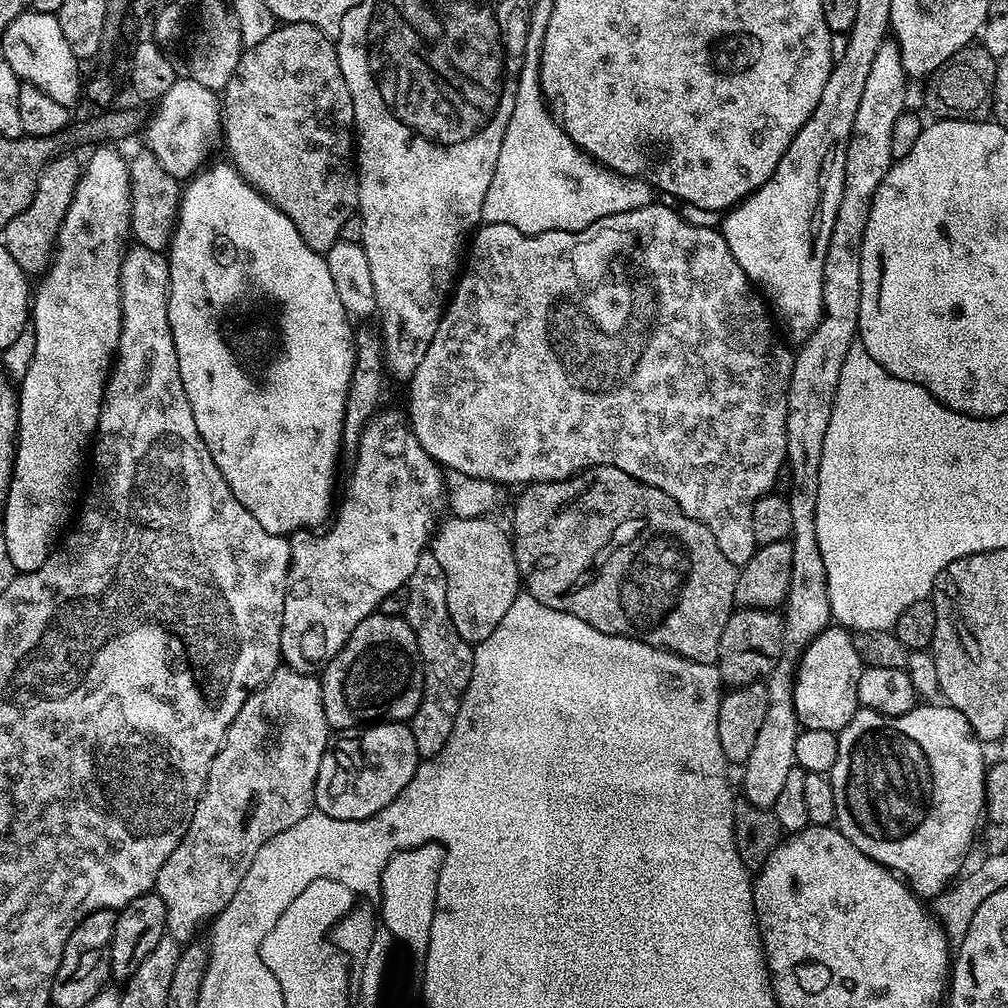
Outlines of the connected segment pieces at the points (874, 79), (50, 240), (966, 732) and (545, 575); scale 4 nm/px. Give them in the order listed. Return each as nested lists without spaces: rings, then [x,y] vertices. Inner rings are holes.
[[[895,39],[884,40],[882,46],[878,46],[878,55],[870,66],[870,75],[862,90],[862,102],[858,102],[858,114],[854,114],[852,137],[846,154],[844,192],[875,194],[882,178],[892,167],[894,161],[890,150],[890,134],[894,130],[894,122],[898,122],[900,115],[906,111],[904,103],[909,83],[910,77],[902,66],[902,54]]]
[[[58,154],[42,170],[38,178],[38,186],[32,201],[24,207],[2,229],[2,246],[18,262],[18,266],[25,274],[40,274],[52,263],[52,254],[56,246],[56,236],[60,232],[62,222],[66,218],[66,210],[74,198],[74,190],[80,181],[82,171],[81,161],[72,156]]]
[[[924,702],[912,708],[901,716],[887,716],[878,714],[874,710],[863,706],[856,709],[854,718],[844,729],[838,733],[838,758],[834,762],[830,773],[832,789],[834,790],[834,806],[836,807],[835,827],[840,829],[841,834],[850,838],[862,854],[874,858],[883,868],[889,868],[897,876],[903,878],[908,887],[921,898],[934,898],[939,892],[944,891],[949,884],[953,883],[961,875],[960,867],[968,856],[968,847],[976,836],[976,827],[980,824],[980,816],[985,815],[984,806],[984,777],[986,775],[986,763],[984,764],[984,752],[981,741],[976,739],[970,722],[966,722],[966,714],[962,714],[957,708],[948,707],[944,702]]]
[[[594,466],[593,468],[587,468],[585,472],[571,476],[568,480],[551,480],[550,482],[542,482],[541,484],[529,484],[521,492],[524,493],[517,498],[516,505],[512,508],[512,528],[510,524],[510,535],[512,537],[512,549],[516,555],[516,565],[520,571],[520,579],[523,587],[526,589],[527,595],[538,598],[538,602],[542,602],[542,606],[550,606],[550,610],[562,610],[566,614],[574,614],[574,618],[582,618],[582,622],[594,626],[594,630],[602,630],[611,636],[626,636],[630,640],[640,640],[642,643],[654,646],[658,650],[671,652],[673,656],[682,656],[685,660],[693,660],[699,664],[716,664],[719,661],[722,630],[726,626],[729,616],[732,615],[734,605],[736,604],[734,590],[740,577],[740,568],[734,562],[730,562],[730,558],[726,558],[726,554],[722,554],[721,548],[718,547],[718,542],[714,542],[714,534],[710,534],[710,530],[706,526],[702,526],[702,522],[690,518],[690,514],[683,512],[678,506],[678,502],[674,502],[674,498],[670,498],[670,494],[666,494],[649,484],[644,484],[638,478],[626,474],[626,470],[618,470],[614,466]]]

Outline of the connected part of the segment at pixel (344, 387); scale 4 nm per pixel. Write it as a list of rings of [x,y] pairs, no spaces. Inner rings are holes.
[[[230,162],[216,164],[213,168],[211,166],[205,167],[183,185],[180,193],[180,211],[177,214],[176,229],[173,231],[172,243],[169,244],[166,255],[168,257],[168,269],[170,270],[168,317],[170,318],[170,330],[174,338],[174,350],[178,354],[178,374],[182,374],[182,386],[186,390],[186,398],[190,402],[190,410],[194,414],[194,426],[198,426],[198,434],[202,434],[202,442],[206,442],[206,450],[210,450],[210,458],[214,458],[214,462],[218,466],[222,478],[226,478],[234,498],[238,498],[238,502],[242,502],[242,506],[246,506],[246,510],[250,510],[250,514],[254,514],[254,518],[258,518],[262,530],[266,530],[275,536],[296,534],[292,532],[298,531],[299,528],[308,528],[311,524],[320,524],[324,519],[327,521],[329,519],[328,507],[332,504],[332,483],[336,480],[336,459],[340,456],[340,439],[343,441],[346,436],[344,433],[344,411],[348,400],[348,388],[352,384],[352,371],[356,365],[354,328],[348,325],[350,317],[345,312],[341,299],[338,298],[338,290],[334,290],[334,278],[330,278],[330,266],[327,259],[310,246],[306,246],[302,234],[298,234],[298,226],[294,226],[294,222],[290,222],[290,218],[282,210],[278,210],[278,206],[270,203],[268,197],[263,196],[255,186],[247,184],[240,171]]]

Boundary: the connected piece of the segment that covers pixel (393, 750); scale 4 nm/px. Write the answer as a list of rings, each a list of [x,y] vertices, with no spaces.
[[[385,722],[341,731],[329,739],[324,752],[316,779],[315,807],[330,814],[330,818],[370,818],[402,794],[421,762],[414,734],[407,723]]]

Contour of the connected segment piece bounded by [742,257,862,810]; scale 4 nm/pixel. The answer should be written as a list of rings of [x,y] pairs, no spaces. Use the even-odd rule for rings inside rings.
[[[862,258],[856,260],[826,260],[824,263],[824,286],[822,288],[822,296],[824,298],[824,316],[820,319],[820,325],[814,330],[814,334],[808,340],[803,341],[799,345],[798,351],[795,353],[792,362],[792,373],[790,374],[790,390],[788,391],[788,413],[786,414],[786,450],[788,458],[786,461],[786,471],[793,476],[793,485],[790,486],[786,493],[790,502],[790,514],[793,515],[794,526],[790,543],[794,550],[794,570],[790,572],[790,590],[788,598],[782,605],[782,615],[784,618],[784,647],[787,654],[778,662],[778,666],[774,666],[774,670],[766,677],[768,685],[768,705],[766,706],[766,722],[762,722],[762,730],[758,730],[758,738],[754,742],[754,750],[750,750],[750,758],[744,761],[742,771],[744,771],[744,796],[743,799],[747,803],[758,806],[759,808],[771,809],[774,802],[778,802],[778,794],[782,791],[783,784],[786,783],[786,777],[790,774],[790,770],[797,767],[796,762],[796,743],[802,731],[802,725],[798,714],[794,710],[794,682],[796,681],[796,665],[797,661],[793,658],[799,657],[800,653],[808,647],[809,642],[816,637],[823,628],[829,627],[832,620],[832,611],[830,610],[830,602],[828,601],[828,583],[826,582],[826,566],[822,562],[822,550],[818,550],[818,534],[816,533],[816,507],[818,506],[818,466],[822,466],[822,442],[826,438],[826,426],[830,426],[830,414],[834,410],[834,398],[838,390],[838,378],[842,374],[842,362],[846,362],[846,354],[857,343],[858,329],[860,327],[860,307],[862,306]]]

